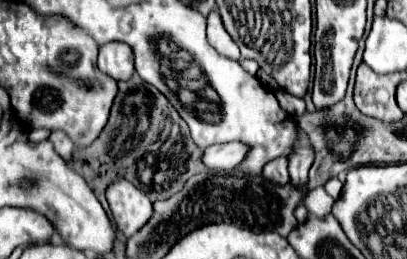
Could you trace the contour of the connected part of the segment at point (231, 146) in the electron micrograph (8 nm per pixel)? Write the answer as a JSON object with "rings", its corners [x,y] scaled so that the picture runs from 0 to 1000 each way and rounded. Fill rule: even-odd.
{"rings":[[[590,544],[501,575],[501,637],[526,660],[570,660],[595,629],[595,606],[604,606],[604,560],[595,560]]]}

